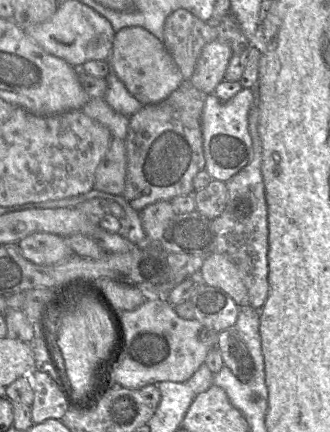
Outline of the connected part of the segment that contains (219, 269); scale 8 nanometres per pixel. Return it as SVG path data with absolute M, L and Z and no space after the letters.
M222 253L204 258L200 272L201 282L228 293L239 308L250 307L249 295L235 264Z

